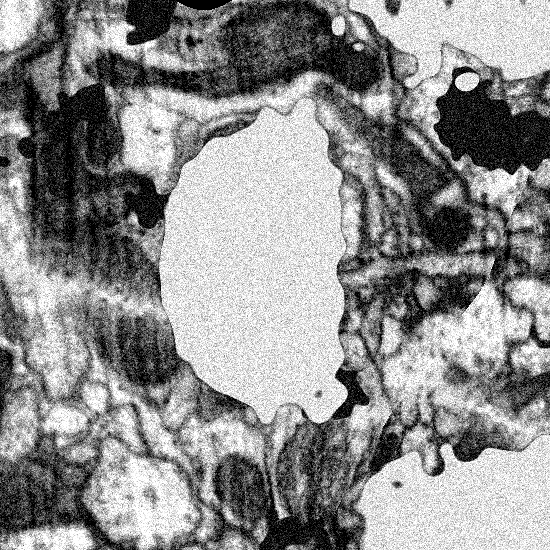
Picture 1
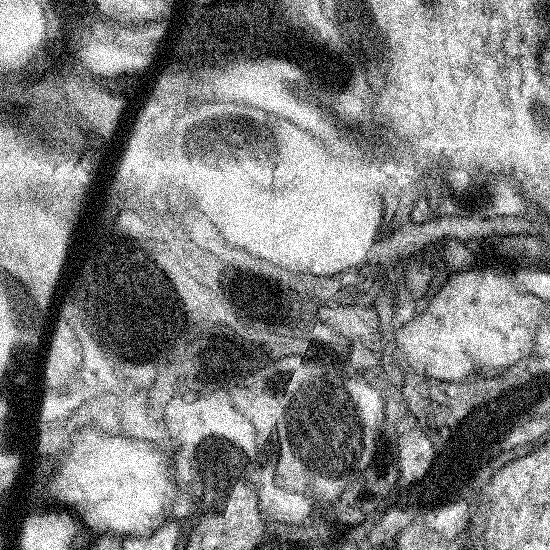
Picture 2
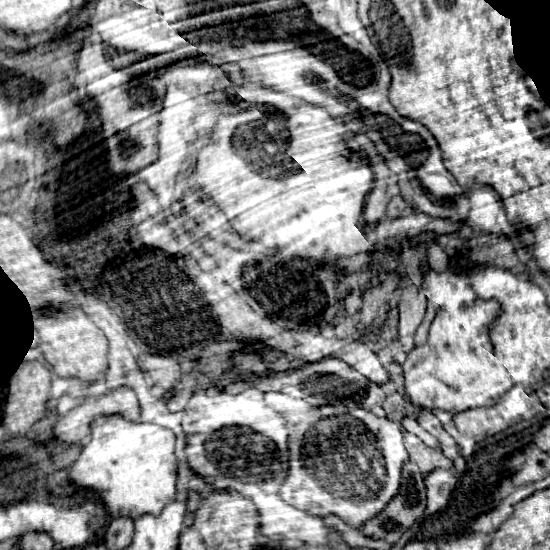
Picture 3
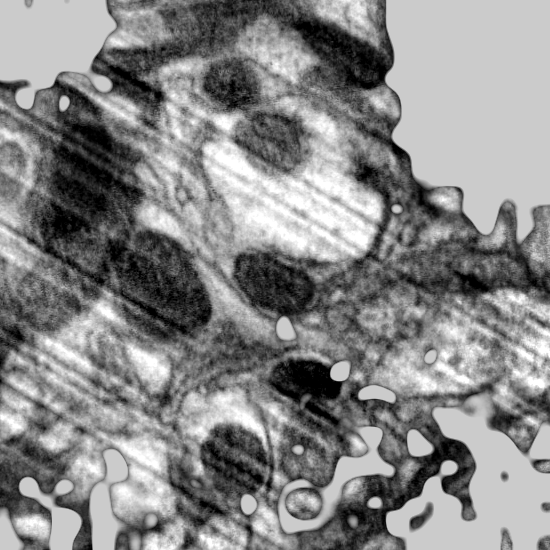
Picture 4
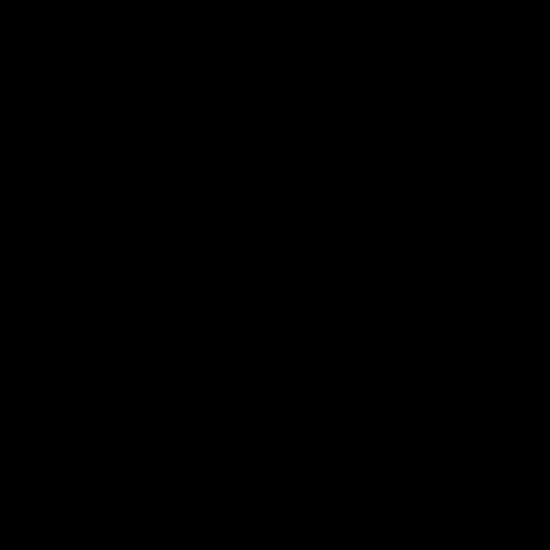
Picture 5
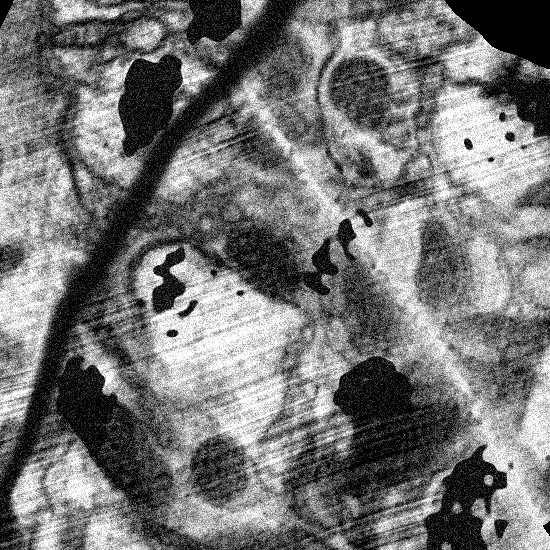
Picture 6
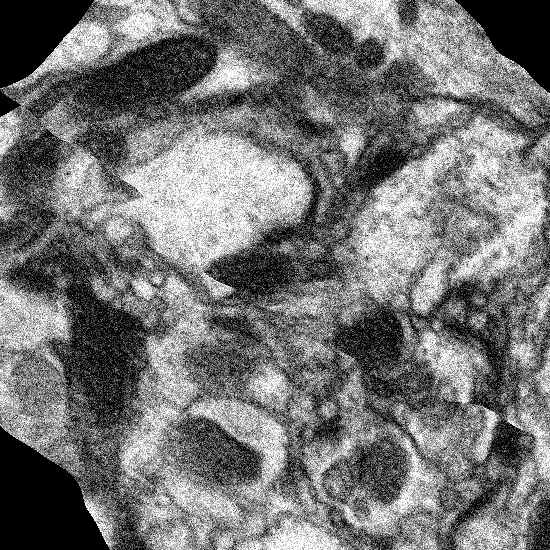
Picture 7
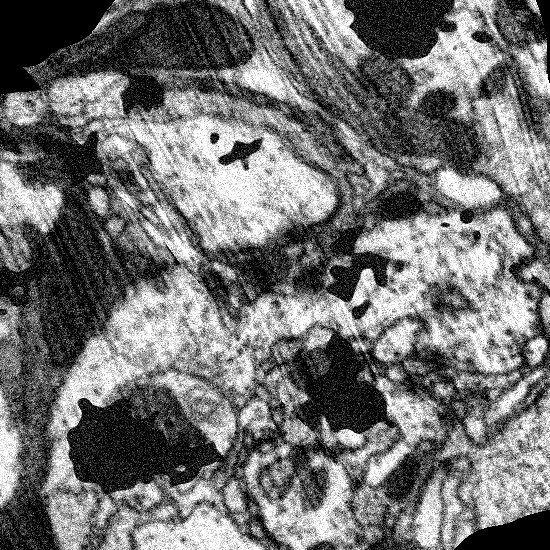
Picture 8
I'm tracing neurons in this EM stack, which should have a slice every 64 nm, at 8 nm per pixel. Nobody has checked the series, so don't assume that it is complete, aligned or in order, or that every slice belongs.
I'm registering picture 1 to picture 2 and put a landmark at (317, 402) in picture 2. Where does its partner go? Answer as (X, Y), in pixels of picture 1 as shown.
(310, 446)

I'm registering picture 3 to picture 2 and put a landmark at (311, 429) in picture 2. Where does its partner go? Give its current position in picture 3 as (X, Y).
(330, 454)

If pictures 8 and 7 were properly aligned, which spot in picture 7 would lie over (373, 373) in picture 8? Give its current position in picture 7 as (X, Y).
(418, 331)

